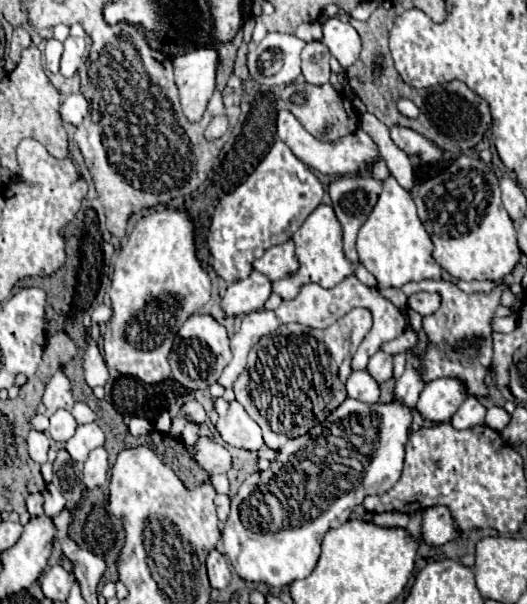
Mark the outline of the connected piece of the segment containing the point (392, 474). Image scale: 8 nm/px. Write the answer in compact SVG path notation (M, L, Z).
M346 397L346 401L326 417L324 427L314 427L302 437L288 439L286 447L282 447L270 463L270 469L250 475L232 499L232 511L222 531L222 547L236 573L244 581L258 581L272 587L290 585L296 579L308 577L318 563L324 533L346 523L366 495L386 493L400 479L408 429L414 419L412 413L414 409L398 399L388 403L362 403Z

